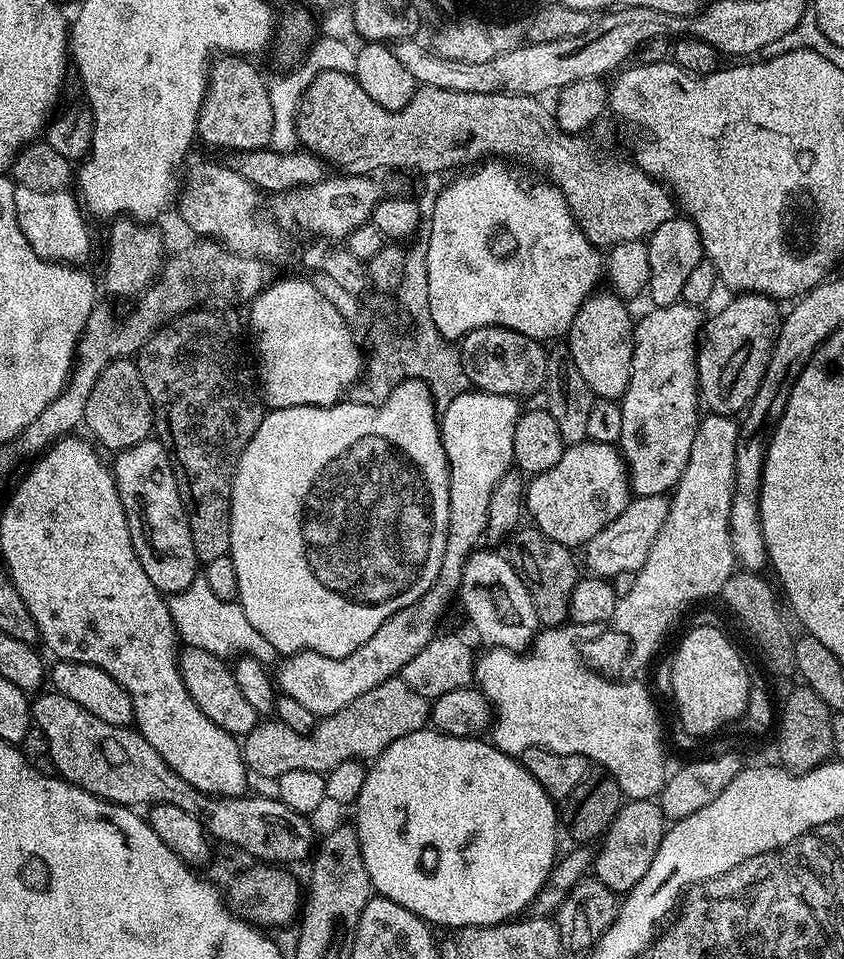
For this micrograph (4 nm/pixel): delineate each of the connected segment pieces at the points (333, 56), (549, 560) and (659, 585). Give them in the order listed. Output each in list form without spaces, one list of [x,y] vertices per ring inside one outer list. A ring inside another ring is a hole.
[[[323,34],[313,39],[301,62],[302,66],[296,70],[276,76],[272,80],[270,78],[267,81],[267,97],[270,101],[270,111],[273,113],[273,129],[270,130],[271,142],[269,147],[278,153],[295,151],[299,145],[296,132],[297,110],[300,106],[300,100],[309,88],[313,78],[324,71],[355,75],[357,68],[355,47],[349,41],[328,37]]]
[[[534,526],[517,529],[509,537],[506,547],[506,557],[534,604],[539,625],[544,628],[563,625],[568,617],[569,596],[578,579],[571,551],[561,543],[546,538]]]
[[[709,413],[696,425],[686,470],[671,493],[667,518],[646,562],[636,573],[633,589],[617,599],[610,621],[611,629],[628,639],[626,664],[629,671],[634,671],[631,673],[638,674],[636,672],[647,666],[678,612],[690,602],[719,595],[726,578],[732,576],[736,563],[730,542],[729,516],[736,484],[736,444],[739,440],[737,421],[731,417]]]

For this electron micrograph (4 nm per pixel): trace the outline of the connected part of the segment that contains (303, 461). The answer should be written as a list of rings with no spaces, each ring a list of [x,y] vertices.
[[[402,380],[395,388],[392,389],[389,396],[383,397],[375,404],[354,404],[351,402],[341,402],[339,404],[331,404],[330,406],[290,406],[289,408],[271,409],[263,418],[258,426],[258,430],[254,434],[254,438],[250,438],[250,442],[246,446],[246,450],[240,455],[240,461],[236,467],[236,473],[232,479],[232,497],[230,498],[230,546],[228,547],[228,556],[232,560],[232,572],[236,575],[236,592],[238,595],[238,603],[246,614],[246,618],[250,620],[250,625],[254,626],[254,630],[258,630],[258,634],[262,634],[267,642],[280,654],[291,654],[294,652],[317,652],[323,656],[330,658],[342,658],[354,654],[354,650],[358,650],[358,646],[362,646],[366,642],[370,642],[370,638],[374,638],[382,625],[385,624],[390,617],[396,613],[404,611],[405,608],[411,608],[431,590],[432,585],[436,583],[440,567],[442,566],[442,558],[446,550],[446,534],[448,533],[448,523],[450,522],[450,482],[448,481],[448,459],[444,453],[442,446],[442,438],[440,437],[440,426],[438,423],[438,405],[432,399],[432,390],[422,380]]]

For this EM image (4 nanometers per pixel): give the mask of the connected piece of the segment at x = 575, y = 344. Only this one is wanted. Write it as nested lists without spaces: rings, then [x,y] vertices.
[[[597,291],[578,310],[566,337],[566,346],[574,358],[574,366],[586,378],[593,397],[619,401],[630,382],[632,369],[632,329],[634,316],[628,313],[623,299],[615,291]]]

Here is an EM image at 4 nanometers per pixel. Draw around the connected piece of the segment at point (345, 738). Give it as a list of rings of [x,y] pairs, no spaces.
[[[393,678],[374,686],[374,690],[366,690],[362,698],[354,698],[350,706],[342,706],[334,714],[323,717],[311,732],[290,730],[282,721],[275,718],[261,719],[248,731],[242,740],[244,762],[249,772],[257,772],[267,780],[274,780],[277,776],[287,774],[290,770],[314,770],[315,772],[328,773],[334,766],[347,760],[371,762],[390,746],[390,742],[398,742],[398,738],[406,738],[406,734],[421,731],[430,720],[430,702],[418,690],[410,690],[406,682]]]

